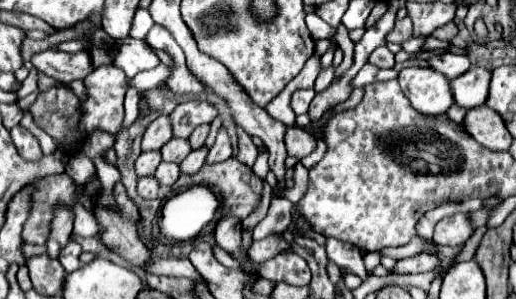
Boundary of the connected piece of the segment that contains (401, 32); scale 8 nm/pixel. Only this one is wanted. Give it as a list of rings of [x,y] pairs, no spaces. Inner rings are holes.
[[[405,17],[405,19],[397,19],[395,21],[395,27],[387,35],[387,41],[391,41],[391,43],[405,43],[405,41],[411,39],[411,35],[413,35],[413,31],[411,31],[411,19]]]

